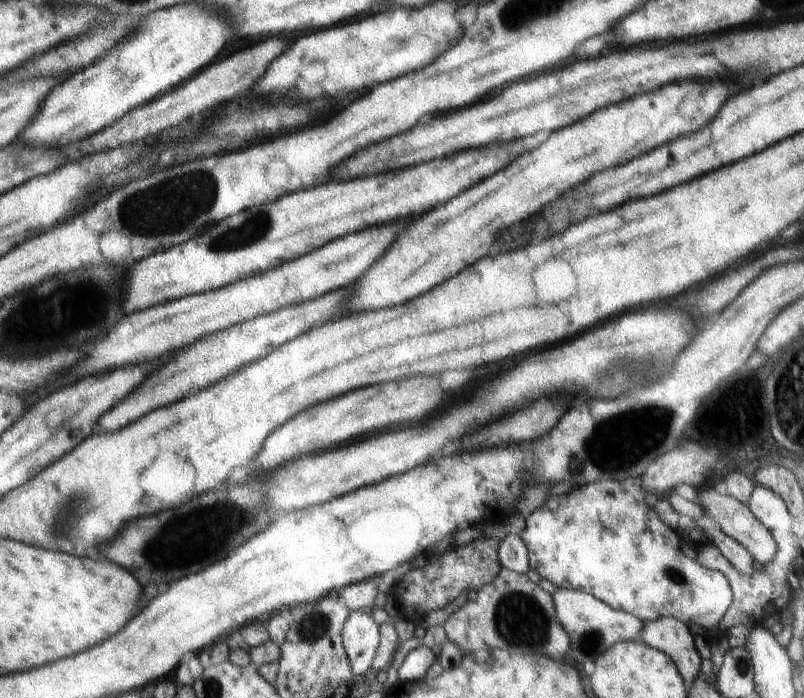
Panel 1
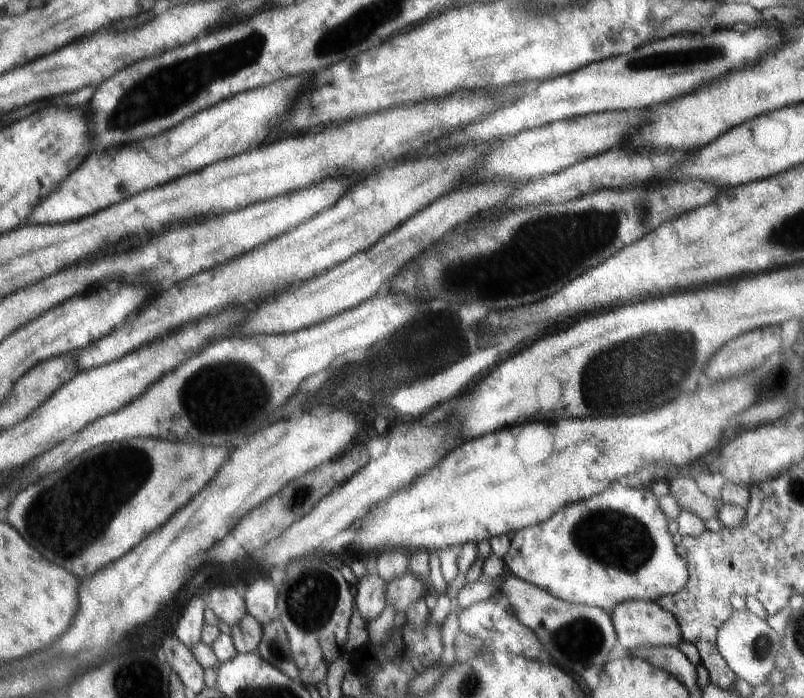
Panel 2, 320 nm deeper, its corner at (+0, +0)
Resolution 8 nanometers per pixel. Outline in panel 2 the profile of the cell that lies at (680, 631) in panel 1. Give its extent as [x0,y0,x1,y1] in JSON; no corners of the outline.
[610,600,682,652]

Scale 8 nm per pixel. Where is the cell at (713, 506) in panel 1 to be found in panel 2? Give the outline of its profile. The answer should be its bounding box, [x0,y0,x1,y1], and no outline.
[669,474,722,520]

